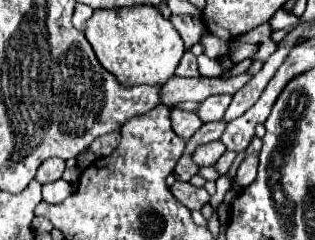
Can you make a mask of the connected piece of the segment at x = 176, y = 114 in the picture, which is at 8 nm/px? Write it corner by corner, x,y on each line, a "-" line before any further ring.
172,108
172,128
180,138
184,138
184,140
192,138
192,134
200,126
202,126
202,120
194,112
186,112
182,108

